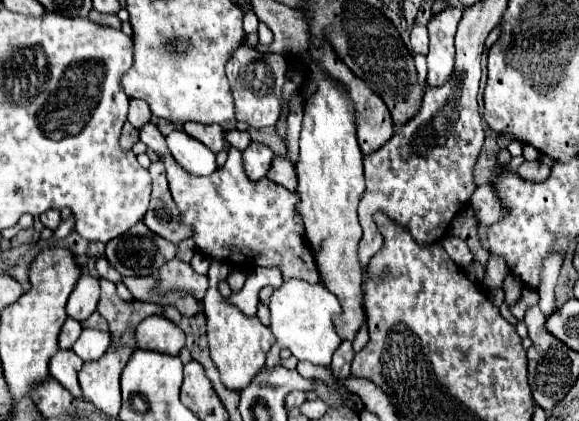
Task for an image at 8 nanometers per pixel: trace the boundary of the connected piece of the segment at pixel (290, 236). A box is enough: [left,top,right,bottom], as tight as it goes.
[140,123,320,283]

